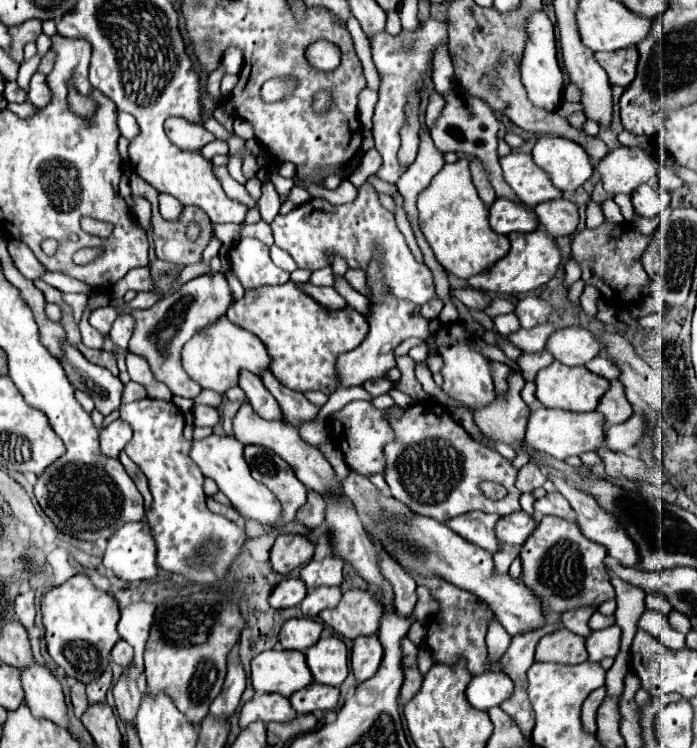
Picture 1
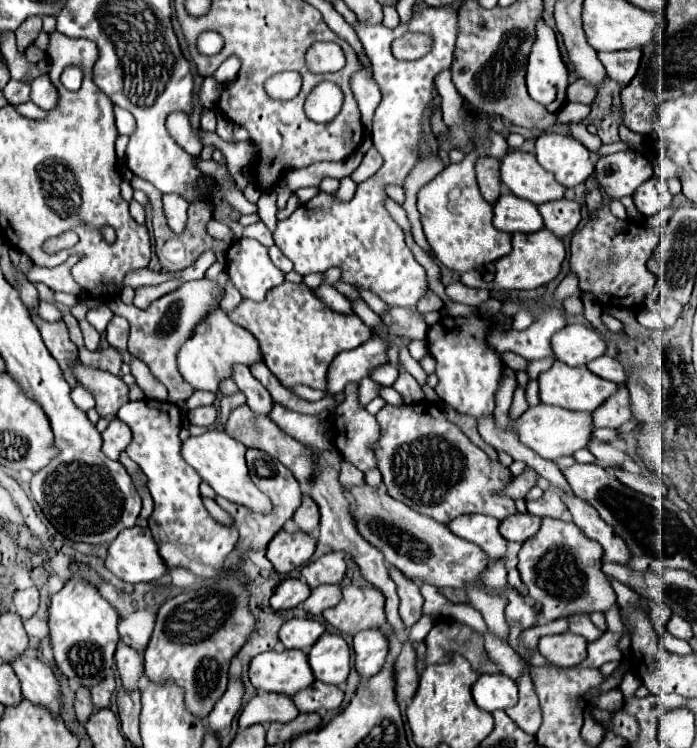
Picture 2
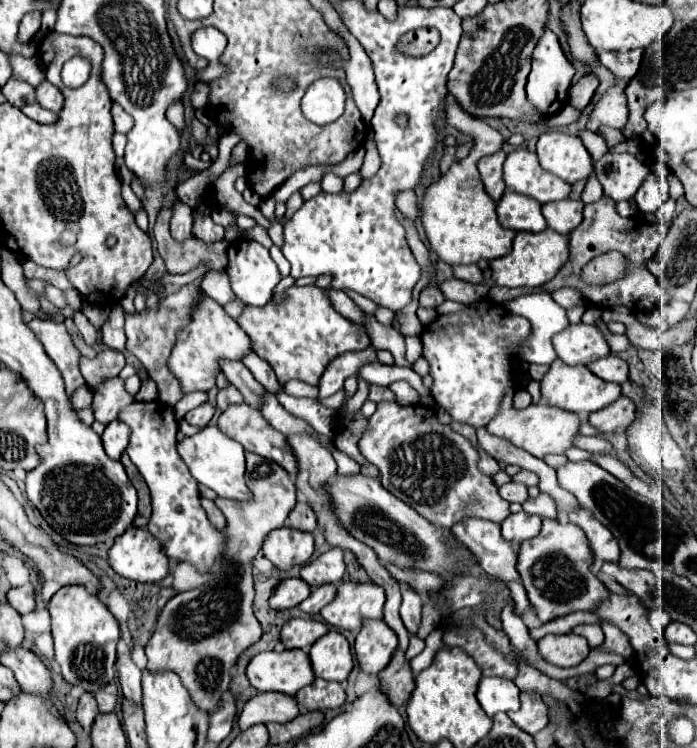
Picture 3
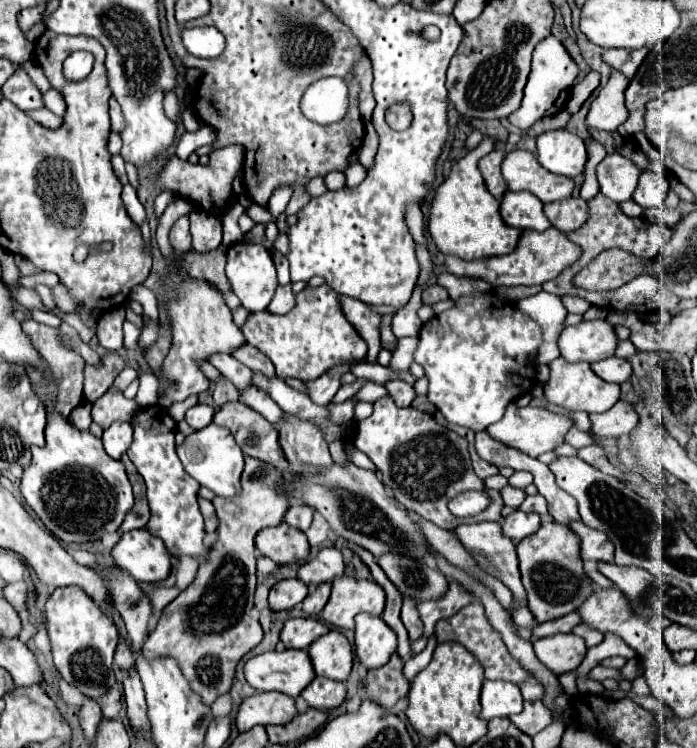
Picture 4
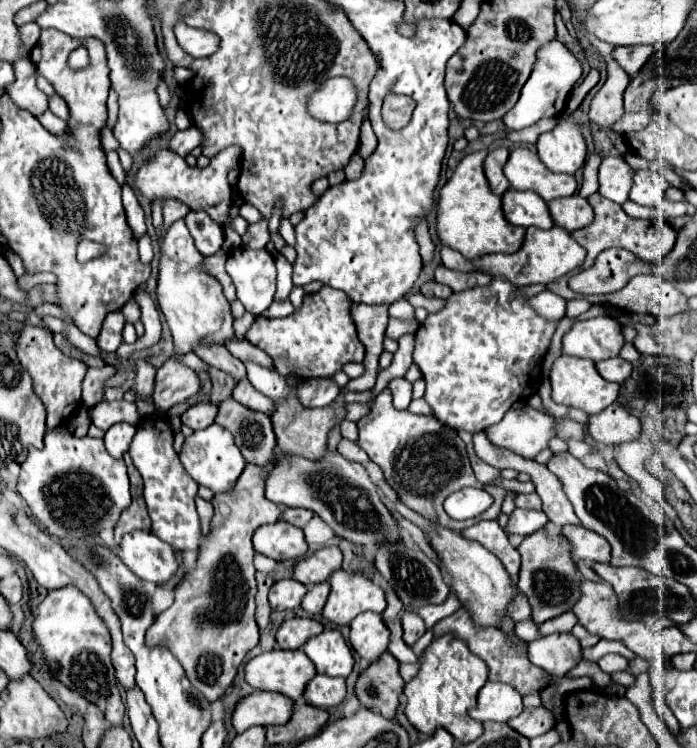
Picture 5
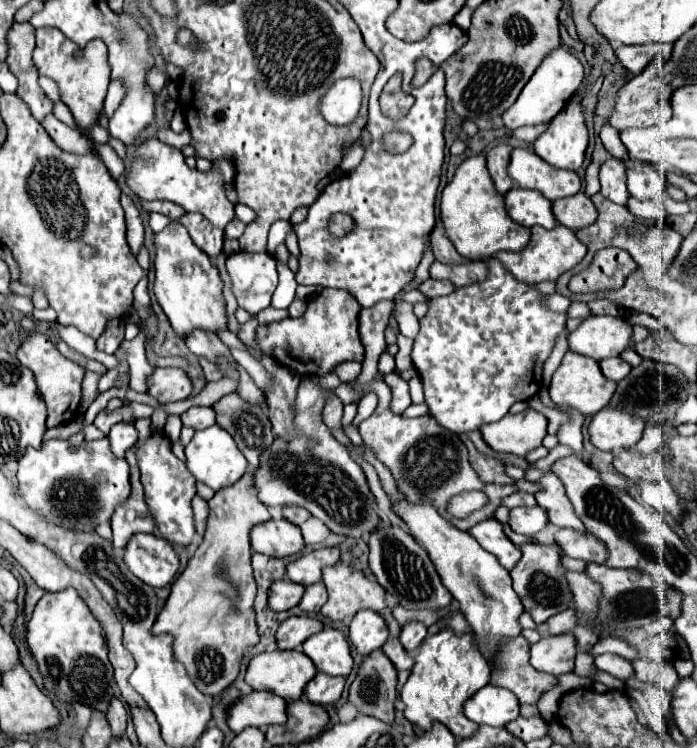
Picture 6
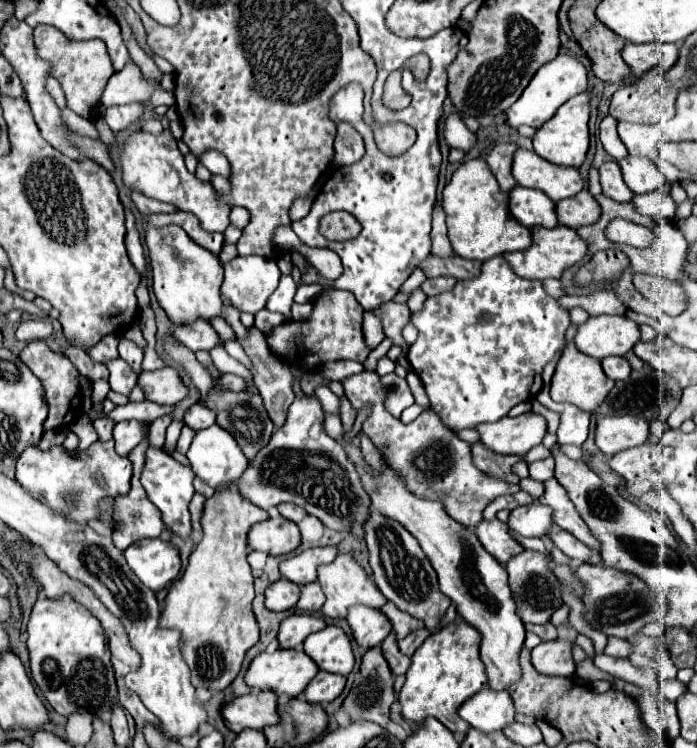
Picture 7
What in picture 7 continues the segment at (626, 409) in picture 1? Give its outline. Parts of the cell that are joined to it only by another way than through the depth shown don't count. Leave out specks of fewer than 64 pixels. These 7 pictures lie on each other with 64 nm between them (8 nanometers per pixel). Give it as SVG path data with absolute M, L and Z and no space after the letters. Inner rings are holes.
M600 416L596 418L594 440L606 454L614 456L620 450L644 444L648 438L648 422L634 416Z

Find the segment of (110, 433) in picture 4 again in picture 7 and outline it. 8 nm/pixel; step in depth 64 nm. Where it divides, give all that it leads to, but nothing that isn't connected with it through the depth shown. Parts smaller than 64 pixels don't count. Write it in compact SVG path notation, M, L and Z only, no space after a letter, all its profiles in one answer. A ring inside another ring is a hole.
M126 420L126 422L118 422L114 426L114 444L116 444L116 452L120 456L128 456L128 452L140 444L142 440L142 430L144 430L146 422L138 422L138 420Z

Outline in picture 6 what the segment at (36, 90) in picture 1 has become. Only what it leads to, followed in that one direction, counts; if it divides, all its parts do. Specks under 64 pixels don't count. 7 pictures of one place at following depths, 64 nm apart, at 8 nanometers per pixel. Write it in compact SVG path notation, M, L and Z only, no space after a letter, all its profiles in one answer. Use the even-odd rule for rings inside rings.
M62 100L54 102L54 116L56 116L58 120L62 120L64 124L72 126L72 128L78 128L78 126L76 126L76 122L74 122L74 118L72 118L72 112L68 110L68 106L66 106Z

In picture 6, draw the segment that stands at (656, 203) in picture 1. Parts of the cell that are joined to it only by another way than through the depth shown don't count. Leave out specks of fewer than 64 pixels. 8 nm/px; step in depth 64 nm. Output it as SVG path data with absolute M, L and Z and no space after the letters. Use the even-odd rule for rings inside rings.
M626 160L628 168L628 192L638 200L654 200L666 190L666 178L650 164L638 160Z

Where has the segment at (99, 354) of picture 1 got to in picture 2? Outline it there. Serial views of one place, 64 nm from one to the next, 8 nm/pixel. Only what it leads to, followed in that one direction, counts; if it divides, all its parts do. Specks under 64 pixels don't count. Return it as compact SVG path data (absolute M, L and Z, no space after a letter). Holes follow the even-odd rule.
M80 348L80 360L86 366L94 366L94 368L100 368L100 370L108 370L110 374L120 374L120 366L122 366L122 356L114 348L94 350L94 352L90 352L86 348Z

